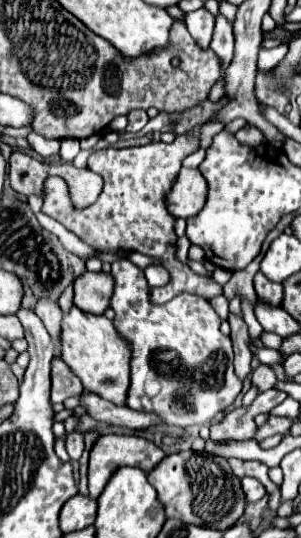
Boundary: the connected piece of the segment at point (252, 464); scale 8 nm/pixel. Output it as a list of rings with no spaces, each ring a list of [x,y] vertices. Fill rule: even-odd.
[[[228,458],[228,462],[230,462],[230,468],[234,470],[234,474],[238,478],[252,476],[252,478],[260,480],[266,486],[266,490],[270,490],[270,508],[272,510],[278,508],[278,504],[280,504],[280,490],[268,478],[268,466],[264,462],[258,462],[258,460],[240,460],[240,458]]]

